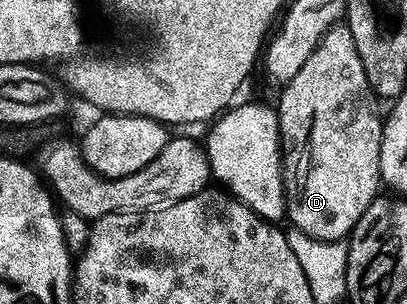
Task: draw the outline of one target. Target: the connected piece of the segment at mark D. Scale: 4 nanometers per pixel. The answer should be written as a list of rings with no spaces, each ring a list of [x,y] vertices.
[[[341,22],[332,25],[330,31],[318,42],[314,54],[310,54],[310,58],[306,58],[302,70],[298,70],[298,74],[294,74],[294,78],[290,78],[290,82],[283,85],[281,92],[284,93],[280,96],[280,104],[278,103],[278,115],[280,117],[280,150],[284,165],[284,197],[288,200],[287,219],[289,221],[292,219],[290,224],[293,229],[305,232],[312,239],[343,241],[351,233],[352,227],[358,222],[358,218],[362,218],[362,214],[366,214],[368,207],[377,199],[378,193],[376,191],[382,188],[380,147],[382,146],[382,134],[384,133],[382,112],[380,116],[379,110],[376,109],[377,97],[366,78],[362,58],[358,58],[358,46],[354,46],[354,34],[350,34],[347,23]]]

